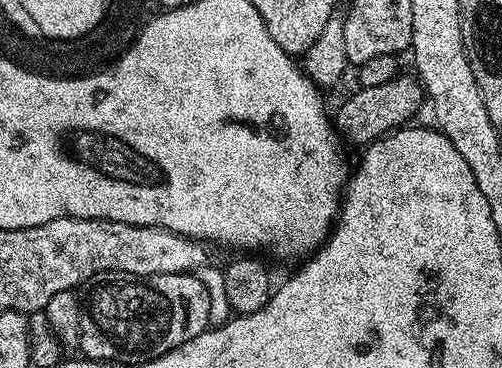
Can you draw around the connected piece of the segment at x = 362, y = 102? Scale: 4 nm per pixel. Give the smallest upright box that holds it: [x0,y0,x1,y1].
[335,72,423,148]

